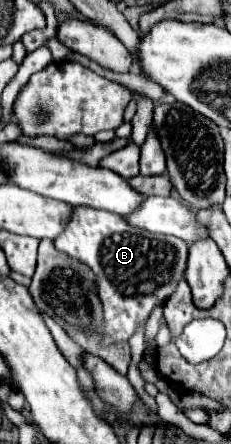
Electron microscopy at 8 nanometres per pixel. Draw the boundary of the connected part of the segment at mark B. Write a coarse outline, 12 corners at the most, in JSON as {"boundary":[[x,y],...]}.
{"boundary":[[75,207],[55,247],[95,273],[103,347],[185,279],[189,245]]}

